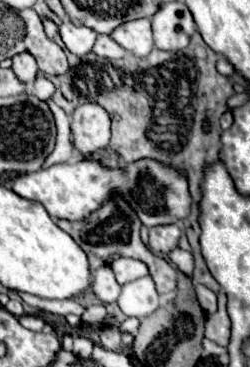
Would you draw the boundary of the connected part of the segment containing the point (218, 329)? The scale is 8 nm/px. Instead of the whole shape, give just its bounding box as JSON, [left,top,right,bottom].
[205,291,231,345]

